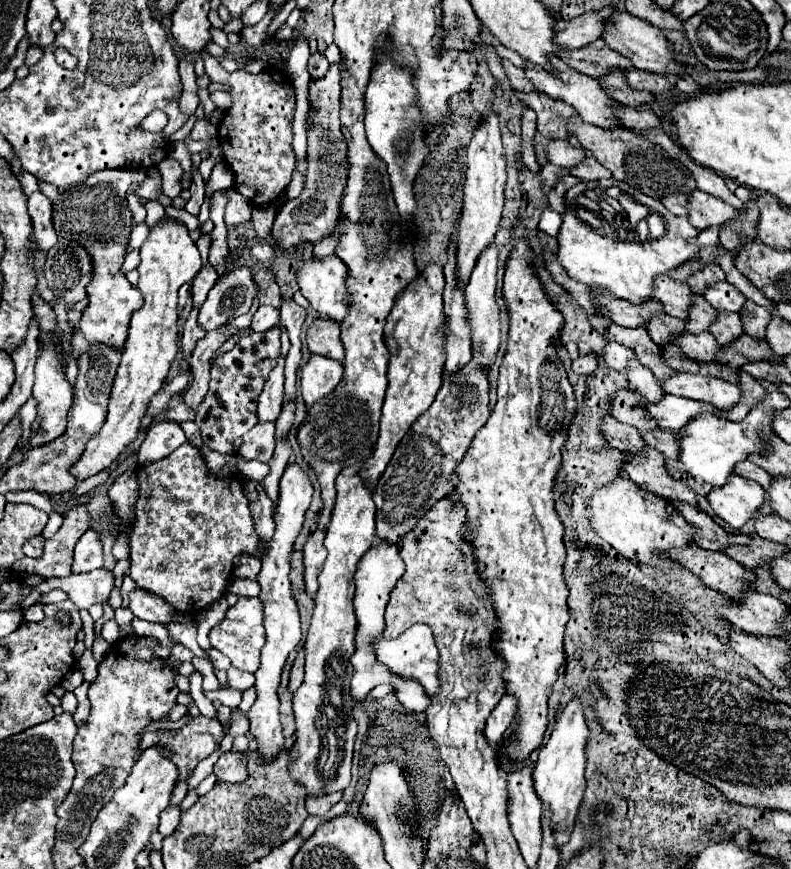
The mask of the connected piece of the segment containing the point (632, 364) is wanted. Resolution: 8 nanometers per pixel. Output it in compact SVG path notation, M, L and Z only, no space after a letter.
M638 359L628 361L626 377L630 381L630 387L634 391L638 391L642 397L646 397L648 401L660 401L660 397L664 395L658 385L658 379L652 375L652 371L648 367L640 365Z

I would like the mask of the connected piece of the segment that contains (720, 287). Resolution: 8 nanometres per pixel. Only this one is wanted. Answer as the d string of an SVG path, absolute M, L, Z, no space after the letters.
M712 283L704 289L702 297L718 311L740 311L746 297L730 283Z

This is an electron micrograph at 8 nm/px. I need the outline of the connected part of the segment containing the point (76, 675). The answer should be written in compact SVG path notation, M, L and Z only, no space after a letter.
M72 669L70 673L66 673L62 685L64 685L66 691L74 691L78 685L82 685L82 671L80 669Z

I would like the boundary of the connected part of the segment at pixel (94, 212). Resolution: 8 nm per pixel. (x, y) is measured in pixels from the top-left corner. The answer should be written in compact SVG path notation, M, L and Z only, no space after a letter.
M106 169L92 173L92 177L84 183L72 185L72 189L60 193L60 201L54 203L52 217L58 237L80 241L94 259L94 277L86 289L90 303L82 311L78 327L88 343L104 343L112 349L124 347L130 317L142 305L142 293L120 273L132 231L132 213L126 205L126 195L132 185L130 175L130 169Z

